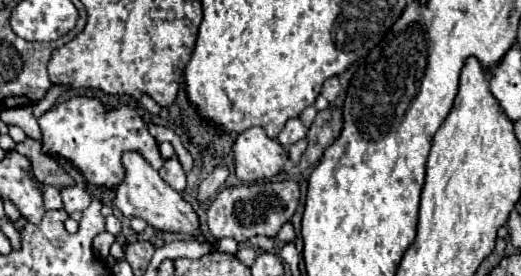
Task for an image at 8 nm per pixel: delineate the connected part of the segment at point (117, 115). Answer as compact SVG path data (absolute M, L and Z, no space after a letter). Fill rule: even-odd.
M86 95L72 97L38 117L38 125L42 131L42 153L76 165L88 185L108 189L118 187L126 175L122 155L128 151L140 153L154 169L160 169L164 163L158 151L158 143L148 133L146 123L136 113L136 109L124 103L108 109L100 99Z

